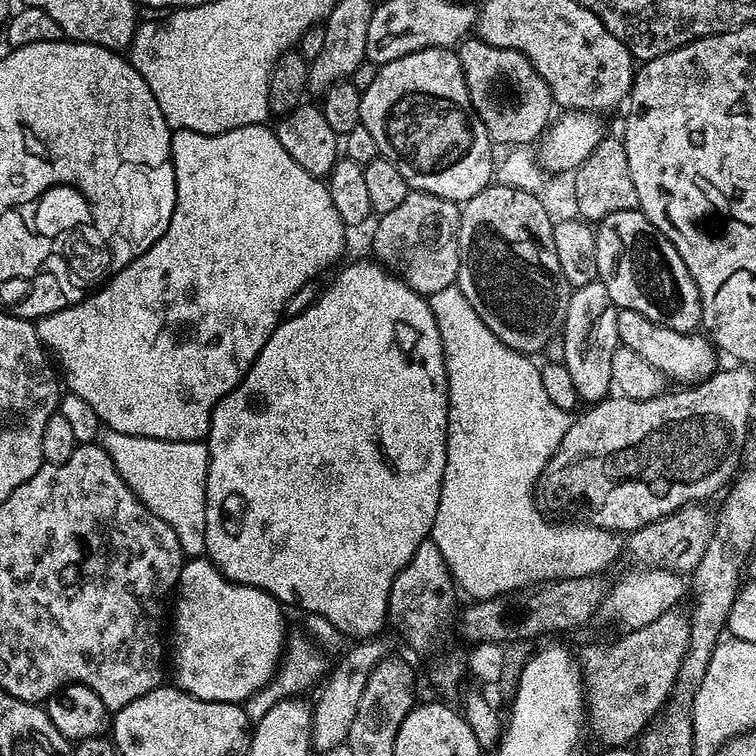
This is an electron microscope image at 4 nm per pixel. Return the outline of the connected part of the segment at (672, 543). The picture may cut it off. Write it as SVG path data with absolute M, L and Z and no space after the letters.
M700 502L689 504L687 508L631 533L627 537L628 552L640 563L637 565L645 569L666 568L677 574L691 573L706 550L706 542L711 538L714 527L713 517L704 513L704 507Z

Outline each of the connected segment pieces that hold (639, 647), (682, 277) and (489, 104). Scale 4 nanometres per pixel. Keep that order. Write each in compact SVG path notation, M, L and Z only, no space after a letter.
M673 610L662 614L662 618L654 618L654 622L646 626L625 631L625 636L618 637L613 644L592 644L578 652L578 663L584 678L586 724L590 732L601 740L601 745L610 748L631 745L656 719L672 694L682 658L688 649L688 622L689 617L685 613L683 616L680 610Z
M628 209L606 214L595 225L594 231L598 256L598 280L601 285L604 283L603 295L617 309L638 310L638 314L642 314L650 322L679 332L695 333L701 327L700 295L694 278L690 278L690 270L686 270L686 262L682 262L678 250L674 250L672 243L644 217L643 212Z
M479 38L465 39L458 55L472 108L480 115L493 145L528 146L539 141L553 119L554 101L542 74L531 62L518 50L490 46Z

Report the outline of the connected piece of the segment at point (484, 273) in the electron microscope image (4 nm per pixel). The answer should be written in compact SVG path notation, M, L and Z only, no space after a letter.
M493 182L488 187L483 188L478 194L474 194L474 198L463 201L460 209L460 229L458 230L458 242L460 243L460 265L458 266L458 274L456 275L456 284L462 290L462 294L466 294L466 302L470 302L470 306L474 306L474 314L478 314L478 318L482 318L482 322L486 322L488 329L495 334L506 346L510 346L515 352L525 354L537 354L548 343L551 342L552 336L559 337L562 332L560 323L568 316L568 303L572 300L574 289L571 284L566 282L566 278L562 274L562 266L558 266L558 254L554 254L554 216L551 216L549 205L540 201L539 195L535 192L527 192L524 189L516 189L514 186L504 185L499 182Z

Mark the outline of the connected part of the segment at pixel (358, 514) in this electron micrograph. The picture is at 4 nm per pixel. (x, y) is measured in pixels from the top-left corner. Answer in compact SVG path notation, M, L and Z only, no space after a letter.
M375 259L356 260L353 264L348 264L332 280L332 285L328 289L321 291L309 308L302 310L302 314L289 316L281 319L276 325L276 329L270 334L266 346L258 354L258 358L250 366L250 370L240 380L240 385L230 394L223 396L214 406L212 411L212 421L210 430L206 437L208 446L208 481L206 482L206 538L204 539L204 550L207 559L211 560L212 565L224 575L225 580L233 580L236 584L245 584L260 588L263 592L269 592L276 597L281 605L289 606L293 604L296 608L301 608L304 612L313 612L316 616L321 616L328 624L333 624L344 636L353 636L353 641L359 642L369 638L376 638L381 635L380 631L384 628L384 623L389 623L388 599L390 590L394 586L394 578L414 558L414 550L423 540L429 539L432 535L434 526L434 514L438 514L438 502L440 501L440 491L442 490L442 478L446 470L446 446L448 445L448 371L444 361L444 351L442 350L442 338L438 334L438 322L430 310L427 299L420 296L406 282L402 282L393 276L383 264Z

